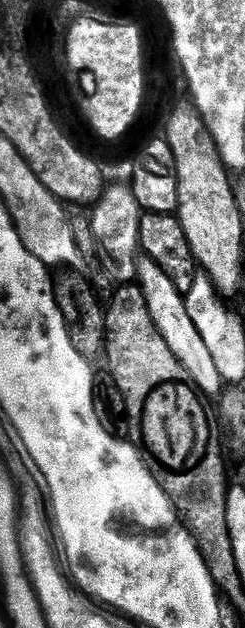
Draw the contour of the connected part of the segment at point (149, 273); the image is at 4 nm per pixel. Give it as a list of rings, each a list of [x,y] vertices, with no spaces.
[[[144,259],[138,265],[137,280],[147,299],[149,312],[153,314],[153,322],[161,330],[161,336],[165,338],[165,342],[169,342],[169,348],[173,350],[173,354],[177,354],[181,366],[189,370],[189,378],[193,378],[193,382],[200,390],[209,390],[209,380],[213,380],[215,386],[225,384],[221,374],[217,374],[217,366],[213,363],[213,357],[209,355],[209,349],[202,341],[201,334],[197,334],[197,326],[193,326],[193,318],[189,318],[184,293],[179,292],[177,286],[173,286],[165,270],[161,270],[157,262]]]

